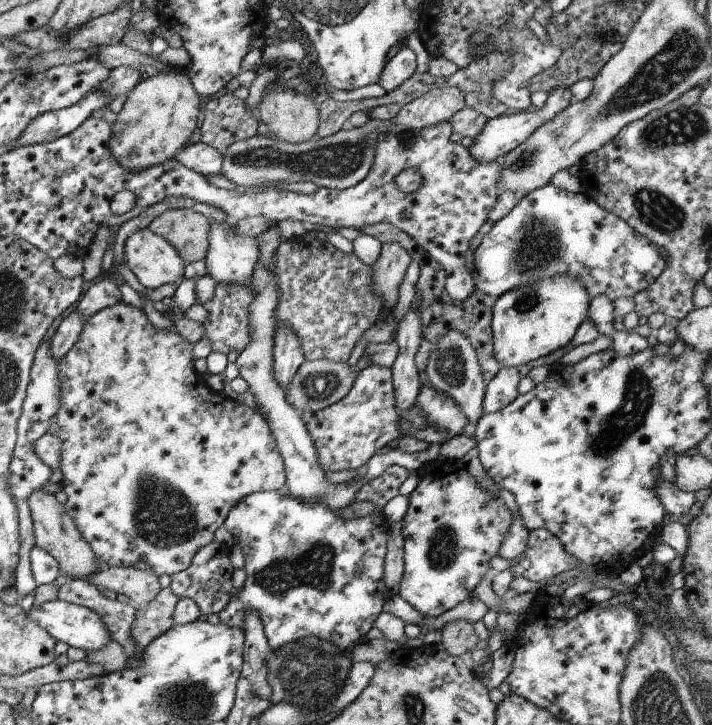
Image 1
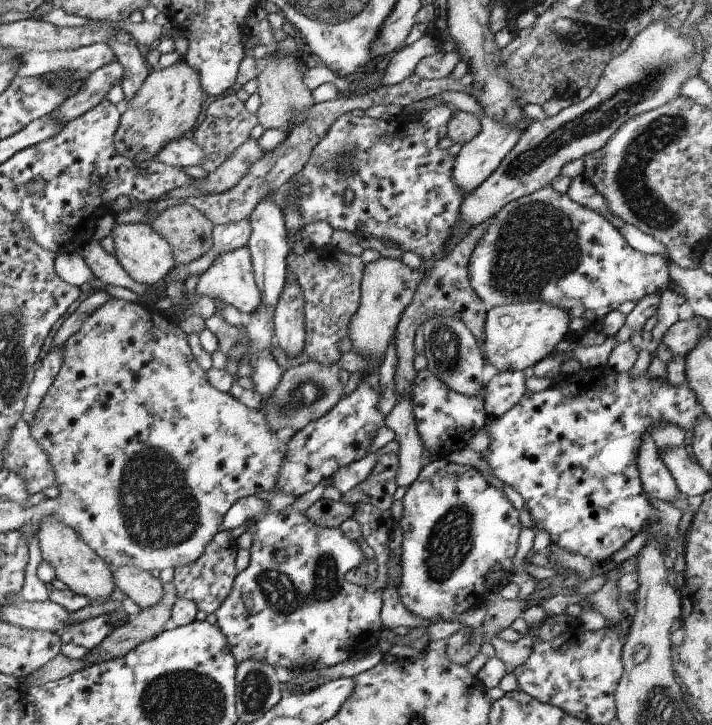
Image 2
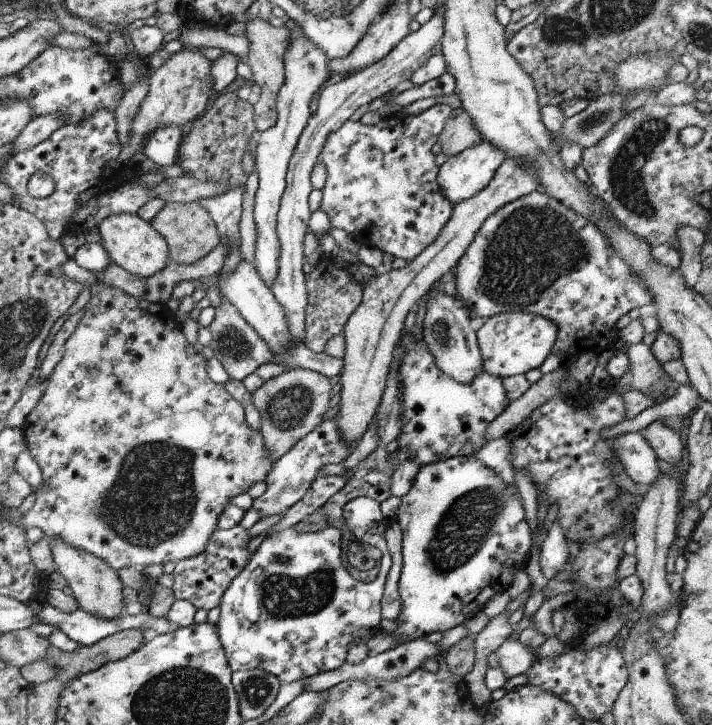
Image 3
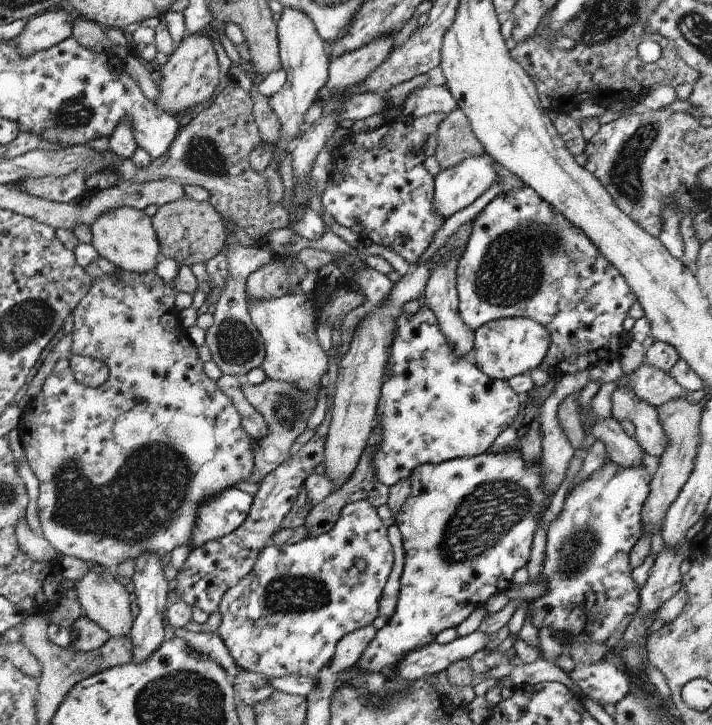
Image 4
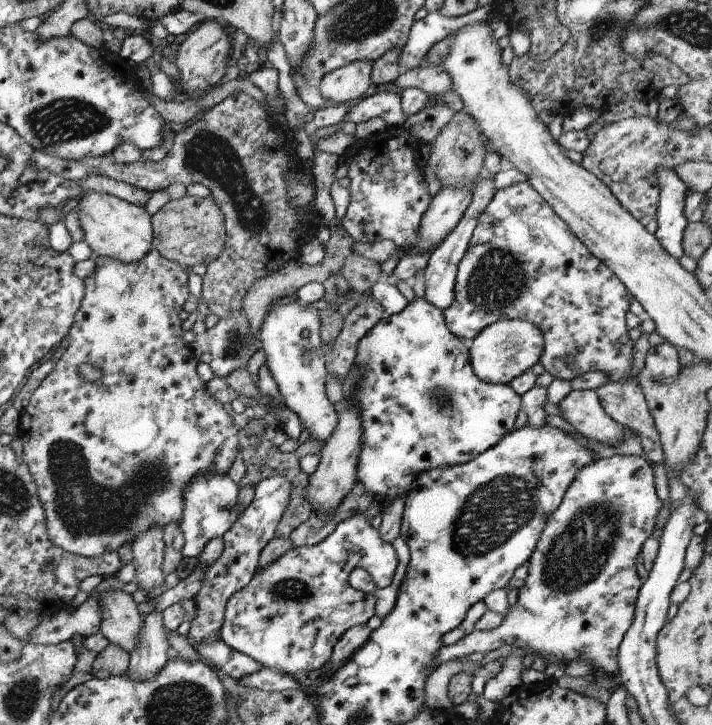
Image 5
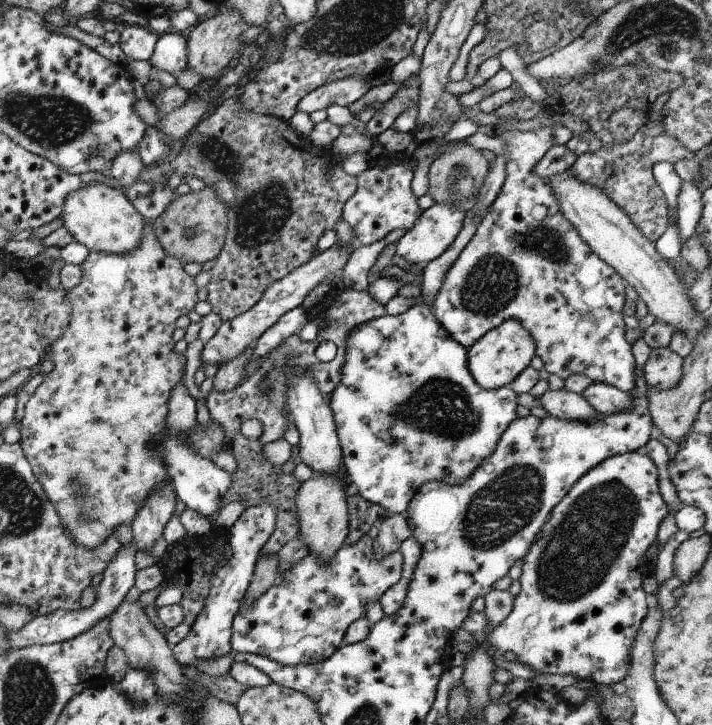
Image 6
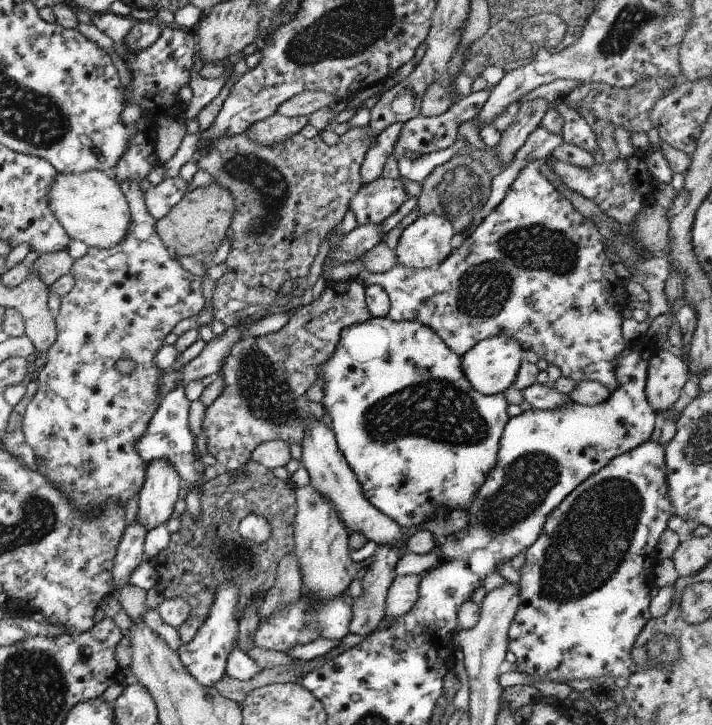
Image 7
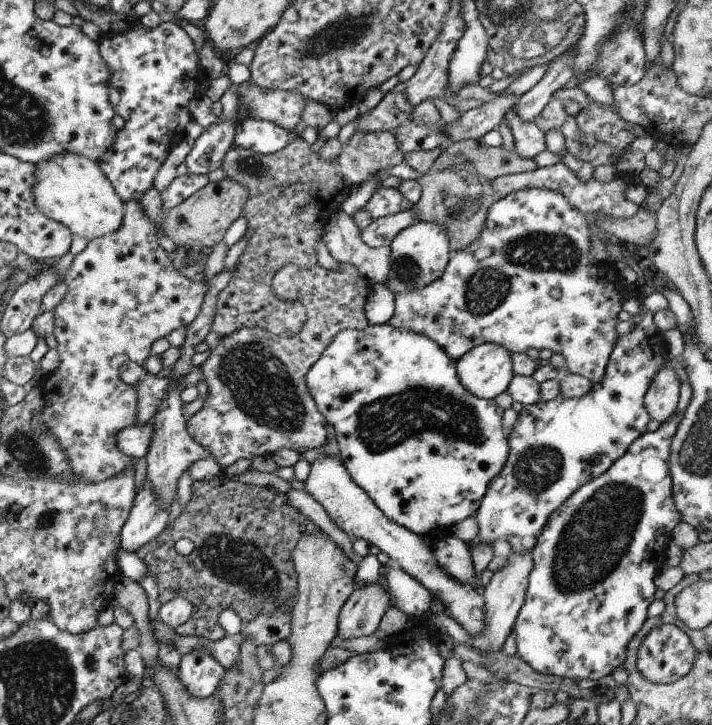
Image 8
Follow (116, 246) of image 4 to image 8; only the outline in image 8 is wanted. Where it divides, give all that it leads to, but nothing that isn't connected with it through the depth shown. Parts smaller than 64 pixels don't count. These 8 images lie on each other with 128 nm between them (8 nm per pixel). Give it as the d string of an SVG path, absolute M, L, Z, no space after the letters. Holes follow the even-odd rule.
M64 152L60 156L36 164L32 196L38 210L71 230L71 233L86 240L116 232L125 214L125 207L120 195L106 178L99 163L80 154Z

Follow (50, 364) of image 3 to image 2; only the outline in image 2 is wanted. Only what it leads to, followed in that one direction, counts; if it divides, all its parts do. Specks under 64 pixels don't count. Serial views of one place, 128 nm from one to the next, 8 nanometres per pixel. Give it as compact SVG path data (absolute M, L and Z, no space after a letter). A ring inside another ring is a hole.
M100 290L92 292L85 300L82 300L78 308L74 310L74 313L70 314L70 316L64 320L59 330L56 332L50 350L54 350L54 348L60 350L60 346L64 346L66 340L82 328L84 320L86 320L96 308L100 308L102 304L106 304L112 297L113 296L110 296L108 292Z

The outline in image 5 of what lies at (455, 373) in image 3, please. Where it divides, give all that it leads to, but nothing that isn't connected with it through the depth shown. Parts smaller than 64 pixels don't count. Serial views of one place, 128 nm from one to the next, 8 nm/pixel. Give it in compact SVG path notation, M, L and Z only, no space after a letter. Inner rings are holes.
M485 173L482 175L472 192L472 202L466 209L462 220L458 222L458 226L448 234L448 238L434 250L431 254L428 264L424 270L424 276L426 281L426 300L432 302L432 304L438 306L443 311L454 302L454 286L456 284L456 276L458 270L458 264L462 260L464 254L468 250L470 239L472 238L474 229L478 226L479 216L486 210L489 202L492 202L494 195L496 194L496 184L494 184L494 175Z

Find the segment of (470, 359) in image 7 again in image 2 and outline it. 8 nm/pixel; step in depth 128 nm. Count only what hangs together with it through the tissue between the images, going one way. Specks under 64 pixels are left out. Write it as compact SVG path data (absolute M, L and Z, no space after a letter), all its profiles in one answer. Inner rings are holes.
M513 302L487 311L484 342L481 347L486 363L500 373L523 371L554 352L556 344L568 339L570 314L546 302Z

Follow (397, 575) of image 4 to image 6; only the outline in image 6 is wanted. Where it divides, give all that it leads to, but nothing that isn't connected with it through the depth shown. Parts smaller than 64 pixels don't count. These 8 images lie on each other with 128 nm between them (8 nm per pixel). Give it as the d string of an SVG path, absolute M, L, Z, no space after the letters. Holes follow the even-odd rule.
M412 536L402 542L398 551L404 558L402 576L396 584L390 586L379 598L380 606L382 606L386 616L396 614L404 604L404 598L406 598L406 592L408 592L408 584L412 582L416 567L423 556L423 545Z

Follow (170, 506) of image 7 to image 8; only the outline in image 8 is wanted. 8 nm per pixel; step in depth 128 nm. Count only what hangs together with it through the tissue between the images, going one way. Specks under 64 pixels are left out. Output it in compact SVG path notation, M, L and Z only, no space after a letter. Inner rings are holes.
M236 265L229 270L222 270L216 274L212 279L206 283L207 290L202 302L200 314L194 318L188 326L186 326L185 341L180 346L180 356L173 365L173 369L170 372L170 386L164 394L164 400L162 404L158 406L156 414L152 418L152 440L150 440L150 448L146 454L147 468L147 480L152 484L152 492L156 494L156 500L160 502L160 506L169 508L176 496L178 478L188 470L188 468L196 462L196 460L202 460L202 458L211 458L212 454L202 448L195 440L192 440L192 436L186 432L187 418L182 414L182 400L180 394L184 391L186 386L182 386L182 382L178 382L180 378L184 378L194 365L192 364L192 357L196 354L196 346L200 342L204 341L206 335L211 331L212 322L214 322L217 306L217 298L220 292L224 290L225 286L228 286L232 282L232 276L236 272Z

